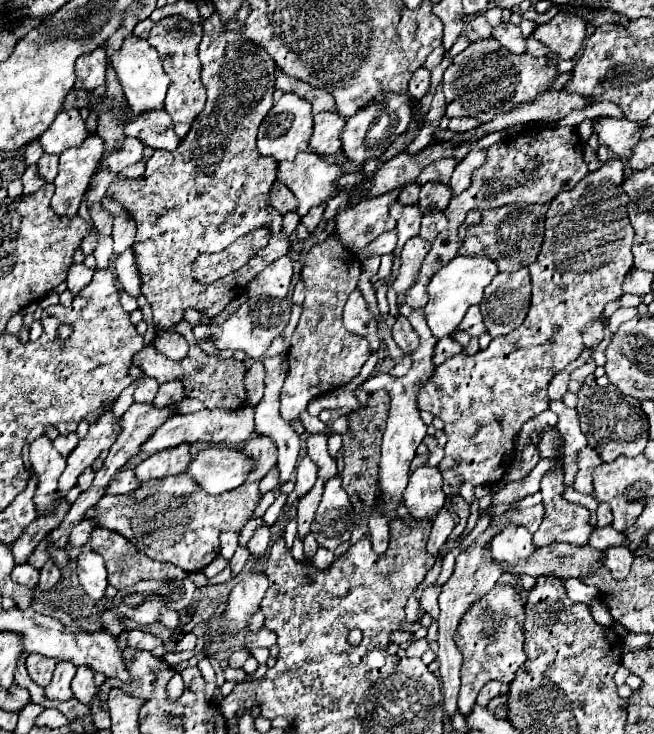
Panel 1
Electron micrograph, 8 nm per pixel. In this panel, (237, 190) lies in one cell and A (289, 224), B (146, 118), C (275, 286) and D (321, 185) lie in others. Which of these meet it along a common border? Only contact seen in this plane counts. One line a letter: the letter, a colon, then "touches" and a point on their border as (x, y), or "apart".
A: touches (281, 227)
B: touches (169, 150)
C: touches (262, 270)
D: touches (276, 170)

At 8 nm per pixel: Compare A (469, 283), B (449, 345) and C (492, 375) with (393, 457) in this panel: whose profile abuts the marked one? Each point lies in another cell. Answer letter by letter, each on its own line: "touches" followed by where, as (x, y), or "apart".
A: touches (428, 326)
B: touches (432, 354)
C: touches (420, 388)

